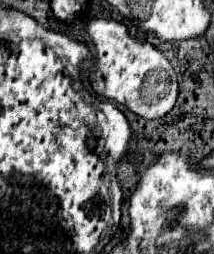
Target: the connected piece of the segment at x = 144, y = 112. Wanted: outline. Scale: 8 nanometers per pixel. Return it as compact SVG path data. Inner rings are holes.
M89 18L85 20L85 24L97 50L97 66L91 74L91 86L95 94L123 104L131 112L147 120L165 116L173 108L179 94L177 74L169 60L153 44L133 38L129 34L129 28L121 22Z

